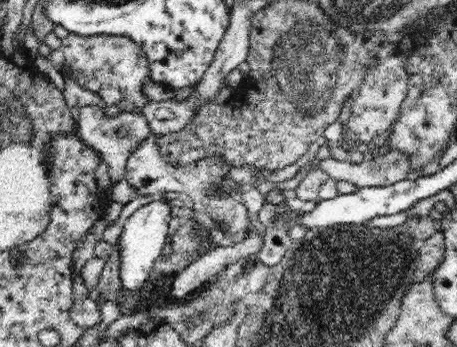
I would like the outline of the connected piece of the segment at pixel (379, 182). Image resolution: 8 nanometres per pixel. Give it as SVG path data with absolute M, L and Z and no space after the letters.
M395 150L385 151L381 158L375 158L373 162L359 162L351 164L325 158L318 164L311 164L313 169L321 169L325 176L334 178L336 181L345 180L358 188L370 186L391 186L396 182L405 180L409 170L407 154Z

